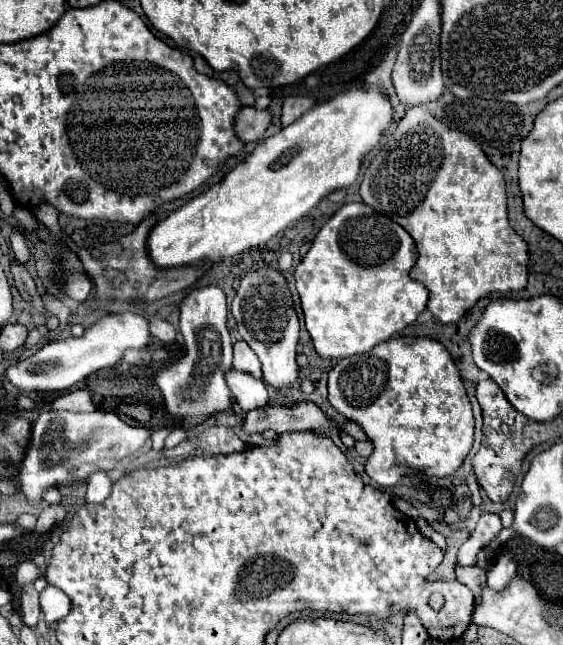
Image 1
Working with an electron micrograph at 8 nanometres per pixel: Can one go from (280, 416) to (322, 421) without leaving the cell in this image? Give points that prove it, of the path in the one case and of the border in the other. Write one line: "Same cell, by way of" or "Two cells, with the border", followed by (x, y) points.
Same cell, by way of (282, 418)

